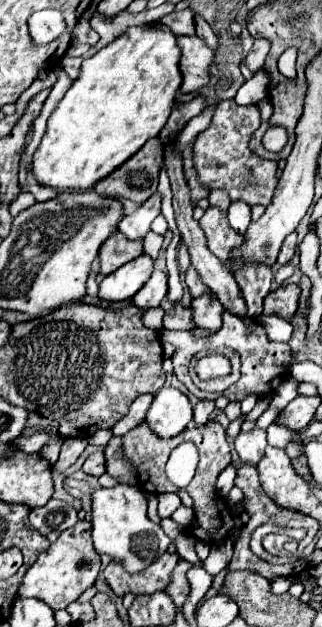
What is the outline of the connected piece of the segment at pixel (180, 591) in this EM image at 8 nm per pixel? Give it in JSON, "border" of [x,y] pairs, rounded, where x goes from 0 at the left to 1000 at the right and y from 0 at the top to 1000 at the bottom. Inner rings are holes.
{"border":[[[559,893],[559,900],[547,900],[540,912],[534,912],[534,925],[522,931],[522,938],[509,938],[509,944],[534,954],[534,960],[547,967],[565,967],[571,957],[584,954],[584,944],[590,944],[590,935],[578,928],[578,912],[596,906],[596,900]]]}

